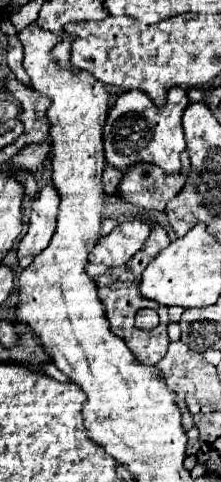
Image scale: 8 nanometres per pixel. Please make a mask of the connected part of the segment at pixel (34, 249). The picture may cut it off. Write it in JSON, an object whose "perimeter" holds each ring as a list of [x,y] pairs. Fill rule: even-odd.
{"perimeter":[[[47,185],[39,191],[37,199],[31,205],[31,217],[29,217],[29,231],[19,241],[17,257],[27,255],[39,255],[51,241],[55,233],[55,219],[59,209],[59,195],[53,185]]]}

